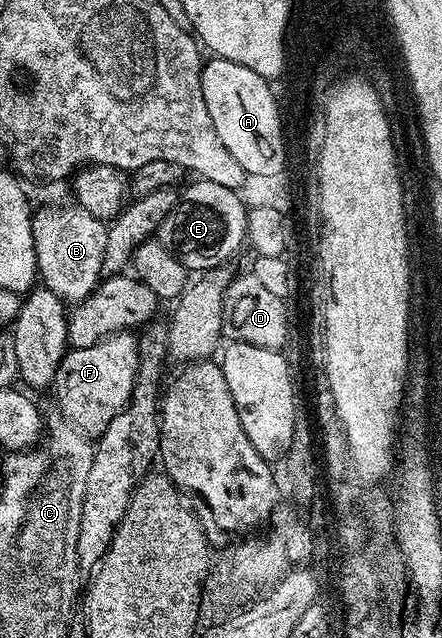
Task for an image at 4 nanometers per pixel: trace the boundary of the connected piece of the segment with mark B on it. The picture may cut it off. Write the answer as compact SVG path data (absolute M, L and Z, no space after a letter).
M44 207L33 212L33 237L41 284L66 303L85 299L99 286L106 253L107 224L84 207Z

